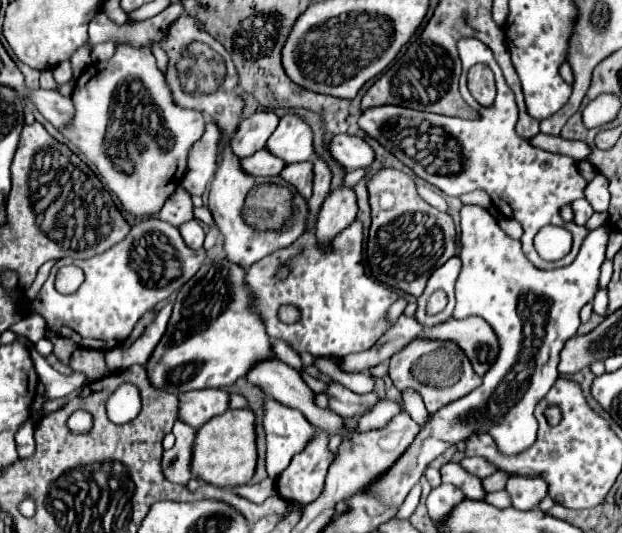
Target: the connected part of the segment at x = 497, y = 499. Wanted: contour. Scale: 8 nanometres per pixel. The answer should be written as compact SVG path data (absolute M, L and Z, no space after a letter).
M505 490L487 494L487 496L485 496L485 502L493 504L493 506L497 506L497 508L507 508L507 506L511 506L511 498L509 498L509 494L507 494Z

